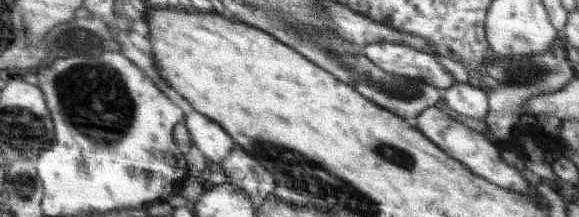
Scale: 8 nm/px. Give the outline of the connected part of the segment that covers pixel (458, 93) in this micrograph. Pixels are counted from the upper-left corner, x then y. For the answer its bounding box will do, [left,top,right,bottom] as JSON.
[442,81,489,119]

